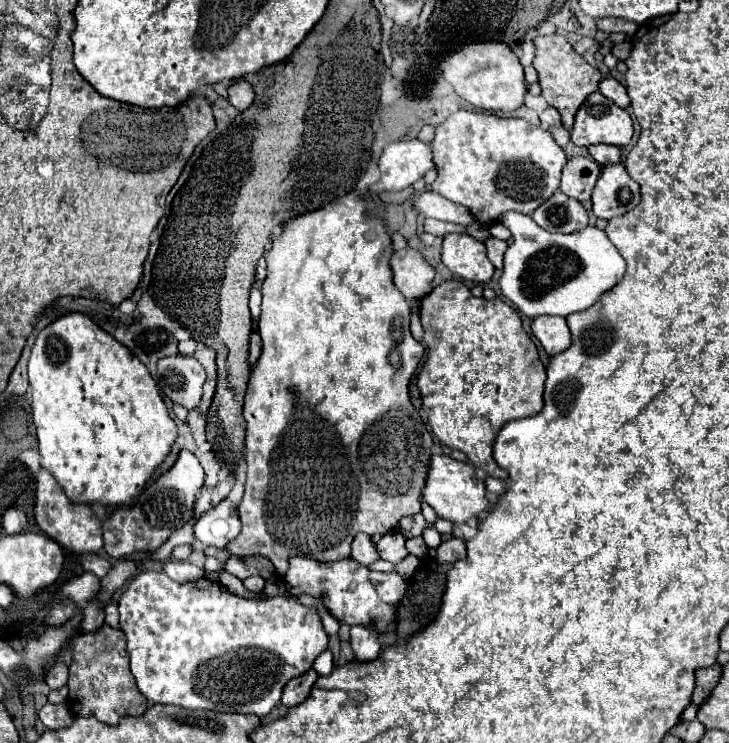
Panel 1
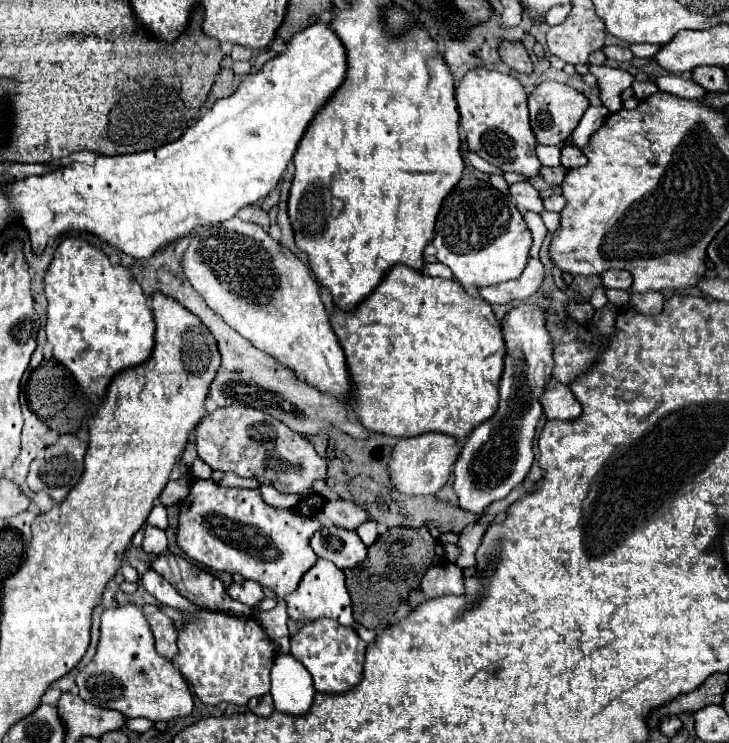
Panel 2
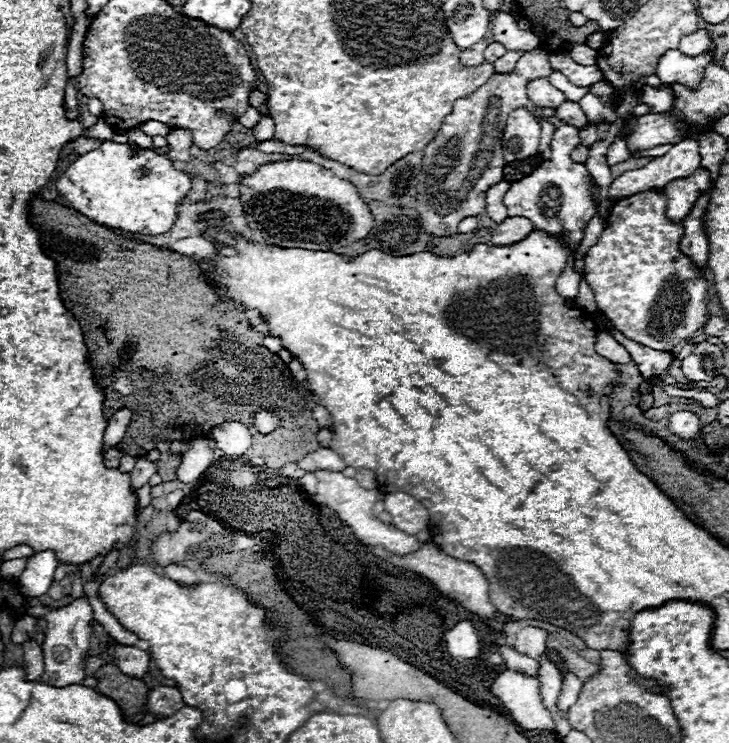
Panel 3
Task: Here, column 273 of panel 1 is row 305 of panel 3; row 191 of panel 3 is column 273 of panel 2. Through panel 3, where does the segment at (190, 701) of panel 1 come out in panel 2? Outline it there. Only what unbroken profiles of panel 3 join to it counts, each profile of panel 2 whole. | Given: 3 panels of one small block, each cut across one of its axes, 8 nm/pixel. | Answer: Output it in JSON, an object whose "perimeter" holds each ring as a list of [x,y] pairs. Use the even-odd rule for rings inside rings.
{"perimeter":[[[154,570],[144,572],[140,582],[160,604],[178,608],[192,618],[184,630],[178,632],[180,654],[174,658],[174,662],[178,664],[186,682],[194,688],[194,694],[200,698],[200,702],[246,704],[250,698],[262,696],[270,690],[270,668],[274,664],[276,652],[252,616],[236,618],[226,612],[198,608],[182,598],[178,590]]]}

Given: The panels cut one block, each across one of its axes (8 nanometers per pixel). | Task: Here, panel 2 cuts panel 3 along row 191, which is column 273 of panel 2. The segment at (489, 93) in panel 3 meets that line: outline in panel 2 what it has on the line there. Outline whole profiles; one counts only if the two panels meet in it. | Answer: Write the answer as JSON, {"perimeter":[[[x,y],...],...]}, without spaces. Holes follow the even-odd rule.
{"perimeter":[[[226,406],[218,408],[196,428],[198,458],[204,460],[212,470],[234,472],[240,478],[252,478],[260,484],[274,486],[282,494],[304,496],[316,480],[326,482],[326,462],[316,454],[314,446],[274,420],[268,412],[246,408],[246,406]],[[266,444],[274,444],[268,448]]]}

